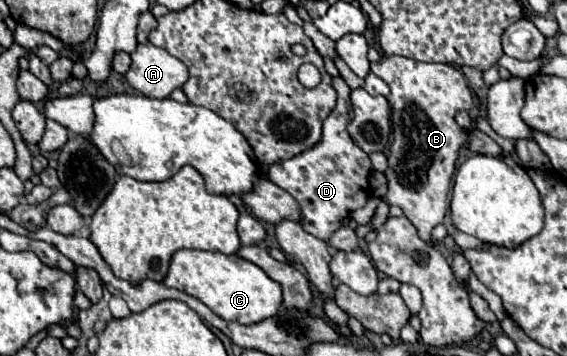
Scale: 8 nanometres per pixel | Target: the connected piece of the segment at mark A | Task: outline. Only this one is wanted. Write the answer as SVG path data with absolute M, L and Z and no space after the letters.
M152 43L138 45L130 57L132 67L126 73L126 79L146 97L170 97L170 93L176 87L182 87L188 79L188 67L166 49Z

